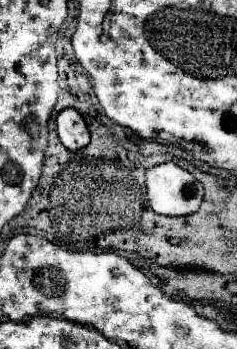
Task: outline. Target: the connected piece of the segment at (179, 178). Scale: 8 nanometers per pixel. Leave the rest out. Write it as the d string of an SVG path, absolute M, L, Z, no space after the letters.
M176 163L154 165L146 171L150 207L160 215L184 217L196 213L202 203L202 183Z

